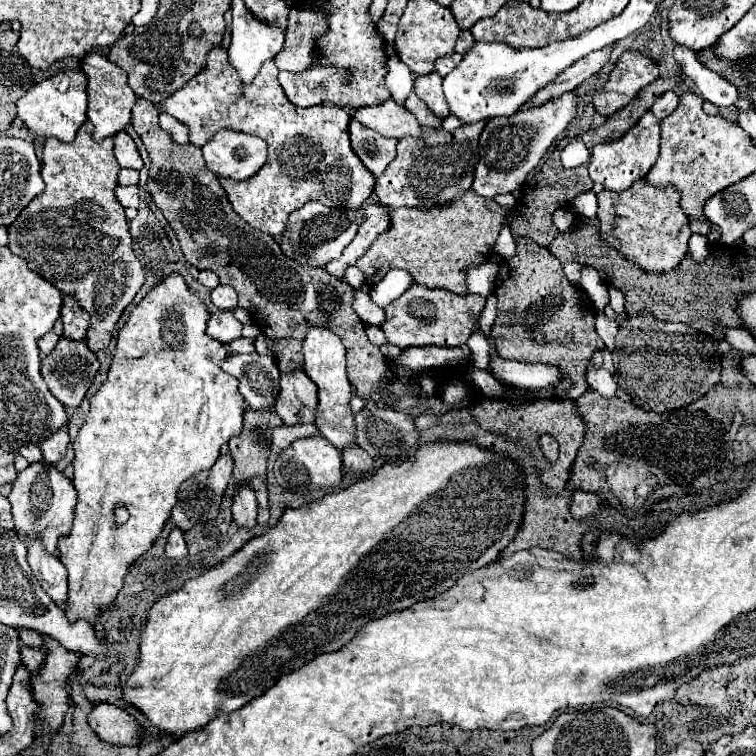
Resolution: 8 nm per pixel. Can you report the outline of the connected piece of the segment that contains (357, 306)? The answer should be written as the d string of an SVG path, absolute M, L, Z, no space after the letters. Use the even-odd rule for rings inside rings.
M355 289L355 297L353 297L353 311L369 325L381 325L385 321L385 311L381 307L377 307L369 293L363 289Z

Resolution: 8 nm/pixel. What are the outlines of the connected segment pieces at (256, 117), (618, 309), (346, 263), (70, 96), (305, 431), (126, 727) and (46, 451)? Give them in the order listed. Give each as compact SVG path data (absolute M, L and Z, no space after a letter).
M221 45L213 47L207 53L207 63L203 71L199 71L193 79L189 79L187 85L183 85L179 91L175 91L169 99L165 99L161 105L163 111L179 119L189 127L189 141L195 147L203 147L217 131L221 129L233 129L233 131L243 131L261 137L267 143L267 163L261 167L259 173L255 173L247 181L231 181L231 179L219 179L221 187L225 189L233 209L237 215L247 221L251 227L271 235L271 237L281 237L287 225L287 217L303 207L307 201L327 201L331 207L361 207L363 201L373 193L371 187L375 183L375 177L371 177L371 171L357 159L351 143L349 143L349 121L351 115L331 103L325 105L315 105L315 107L297 107L293 105L285 91L281 89L277 81L279 69L275 67L273 61L265 61L263 67L259 69L259 75L253 79L251 85L245 85L235 67L229 65L227 49Z
M609 285L609 305L613 307L613 311L617 313L617 319L619 321L623 321L623 311L625 311L625 307L623 307L623 303L625 303L625 299L623 299L623 293L617 289L617 287L613 287L613 285Z
M379 203L367 205L365 207L365 221L361 223L355 239L343 249L343 255L337 261L331 261L325 265L325 271L329 275L333 275L335 279L343 281L347 267L355 265L355 261L363 255L363 251L367 251L367 247L383 231L387 231L387 213L383 209L383 205L379 205Z
M79 69L59 71L57 75L43 79L33 85L17 101L17 117L37 135L37 137L57 137L65 143L75 139L77 129L87 119L87 75Z
M307 423L307 425L279 425L273 429L273 435L271 435L271 445L273 447L289 447L295 439L301 439L301 437L311 437L311 435L317 435L319 429L313 425L313 423Z
M95 703L89 713L91 729L107 743L123 747L123 745L139 745L141 743L141 727L133 717L111 705L111 703Z
M61 427L59 431L55 431L53 435L49 435L49 437L41 443L43 459L49 461L49 463L57 463L57 461L65 455L67 445L69 445L69 435L67 435L67 429Z

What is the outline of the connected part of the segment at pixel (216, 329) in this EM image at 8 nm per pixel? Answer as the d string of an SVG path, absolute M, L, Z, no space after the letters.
M217 311L211 315L207 323L207 333L225 345L241 337L241 329L243 329L243 323L235 319L233 311Z

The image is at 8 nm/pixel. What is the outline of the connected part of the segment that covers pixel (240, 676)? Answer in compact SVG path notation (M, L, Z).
M439 439L439 441L425 443L415 451L413 457L401 463L395 463L395 465L391 463L383 465L375 469L373 473L361 477L347 489L341 489L337 493L327 493L321 501L313 501L311 505L301 505L297 509L285 509L277 525L271 527L267 533L253 537L235 555L213 565L203 575L189 579L179 591L161 595L147 613L147 623L139 639L139 663L127 677L121 699L129 703L131 707L139 709L149 719L149 723L161 729L165 735L181 737L189 731L201 729L211 719L215 719L217 711L225 711L225 713L235 711L243 707L245 703L249 703L251 699L263 695L263 691L275 685L279 675L285 675L285 671L299 669L303 663L315 659L319 653L339 649L359 631L359 627L363 627L363 623L371 619L379 619L385 613L403 611L411 607L413 603L417 603L419 599L427 599L431 595L437 595L439 591L447 591L467 571L475 571L479 567L485 567L491 561L497 561L503 547L507 547L519 533L523 513L525 513L525 483L523 483L519 465L513 459L505 457L503 453L489 451L481 447L479 443L471 443L471 441L455 443L455 441Z

